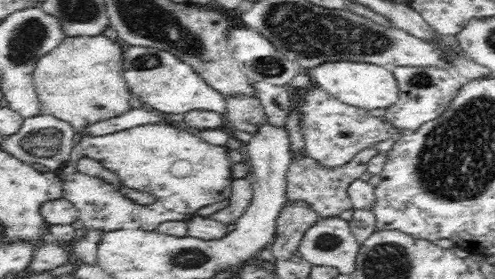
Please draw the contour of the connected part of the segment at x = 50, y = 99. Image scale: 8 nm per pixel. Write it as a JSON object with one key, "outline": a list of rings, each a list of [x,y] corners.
{"outline":[[[101,33],[93,36],[67,36],[60,44],[61,50],[53,50],[53,54],[45,54],[37,62],[32,77],[36,93],[43,105],[43,115],[51,115],[58,120],[67,122],[77,133],[86,131],[97,122],[105,122],[120,117],[132,110],[129,102],[131,96],[128,85],[121,74],[121,62],[124,52],[115,40]]]}

